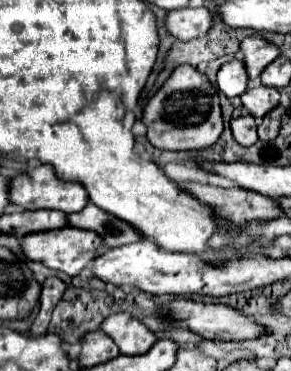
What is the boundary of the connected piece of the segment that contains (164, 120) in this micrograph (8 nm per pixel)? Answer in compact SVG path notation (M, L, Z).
M179 65L165 85L149 99L143 121L147 123L147 139L153 147L165 151L191 151L211 147L223 133L219 93L207 75L191 65Z

